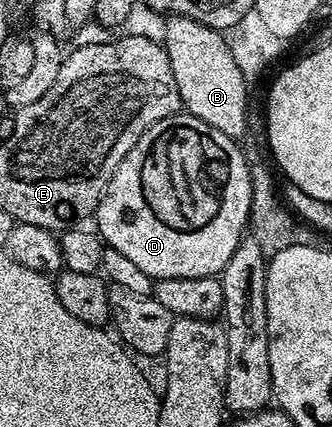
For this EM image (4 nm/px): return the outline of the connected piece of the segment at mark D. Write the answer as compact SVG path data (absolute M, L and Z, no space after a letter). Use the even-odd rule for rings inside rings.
M178 113L155 121L155 125L151 125L151 129L147 129L147 133L143 133L143 137L135 141L135 149L131 149L131 153L123 157L119 169L115 169L105 195L99 201L95 212L95 220L97 219L95 230L101 236L105 246L119 249L123 257L129 258L138 269L143 269L143 273L147 273L155 281L158 279L190 279L208 275L220 276L227 261L231 261L231 253L235 253L235 249L246 234L253 213L253 202L251 201L253 186L249 176L250 160L241 150L238 140L232 139L229 145L231 167L233 167L231 177L235 177L235 183L243 181L241 197L239 197L239 191L237 193L225 191L223 209L219 211L217 219L209 223L207 227L199 227L209 219L211 209L203 209L205 203L197 203L197 201L207 201L207 199L197 199L199 197L197 193L201 195L207 193L211 199L215 199L217 191L213 191L215 185L207 185L207 191L191 193L189 191L191 181L187 181L185 185L181 183L183 179L181 173L183 169L187 169L185 167L187 163L185 163L185 151L177 147L185 145L183 137L193 137L193 139L195 137L215 137L221 143L227 141L227 133L219 133L219 129L207 125L207 121L199 121L199 117L188 113ZM171 161L175 161L175 173L177 173L173 181L179 181L179 183L165 187L165 207L169 209L163 209L163 183L167 185L167 179L163 179L163 163L171 165ZM141 167L143 167L143 185L147 189L145 201L141 201L141 193L139 193L141 191L139 189ZM139 203L149 203L149 207L139 209Z

